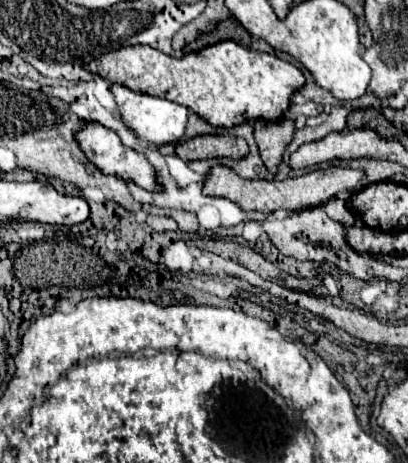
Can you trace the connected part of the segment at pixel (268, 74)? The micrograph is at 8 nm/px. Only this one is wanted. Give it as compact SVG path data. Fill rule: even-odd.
M233 41L209 45L181 59L169 57L149 45L131 45L89 61L85 69L133 91L185 105L215 127L235 127L251 119L277 121L289 109L291 95L305 83L303 73L289 61L245 49Z

